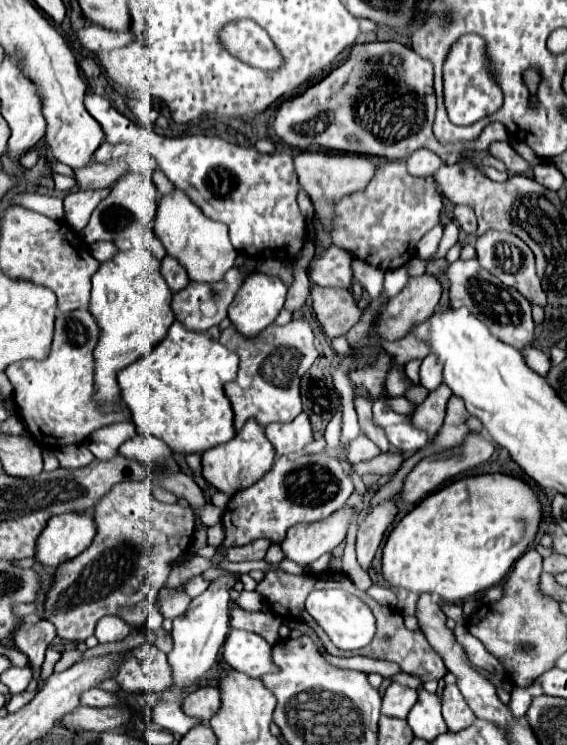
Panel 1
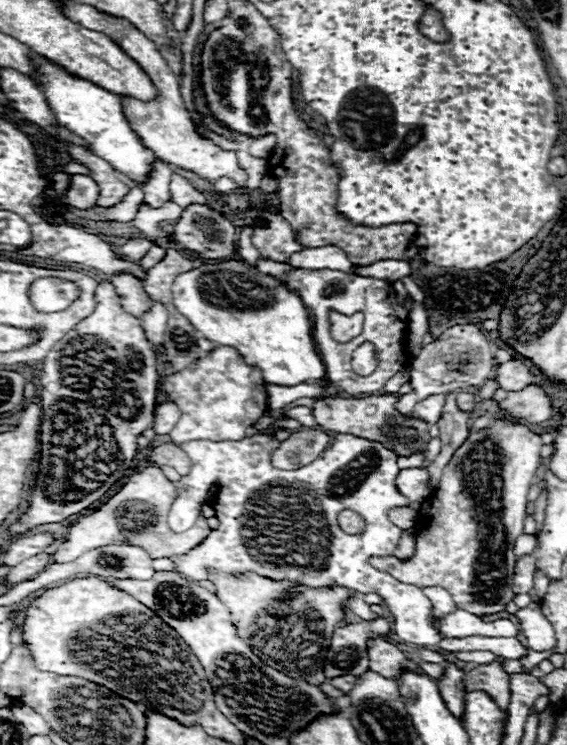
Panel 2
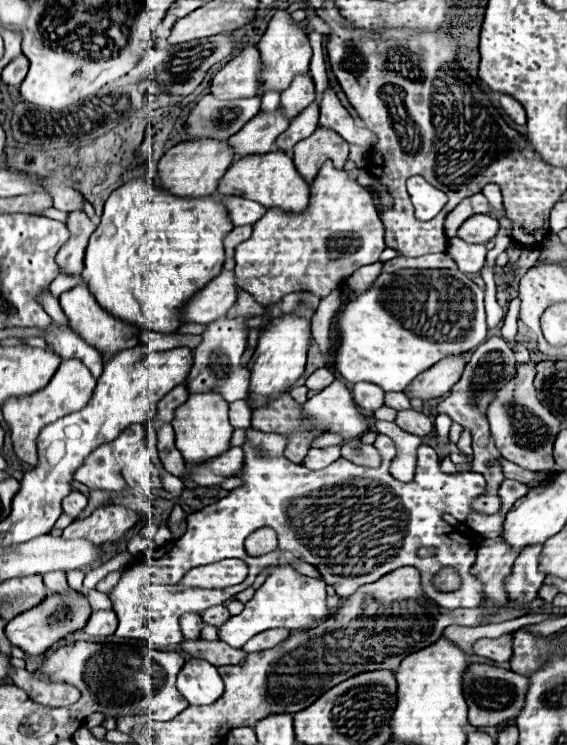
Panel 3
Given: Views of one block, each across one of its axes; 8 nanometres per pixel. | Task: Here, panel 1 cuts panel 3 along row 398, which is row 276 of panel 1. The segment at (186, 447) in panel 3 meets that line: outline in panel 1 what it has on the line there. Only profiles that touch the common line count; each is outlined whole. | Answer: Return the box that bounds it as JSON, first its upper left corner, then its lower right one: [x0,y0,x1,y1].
[154,190,238,284]

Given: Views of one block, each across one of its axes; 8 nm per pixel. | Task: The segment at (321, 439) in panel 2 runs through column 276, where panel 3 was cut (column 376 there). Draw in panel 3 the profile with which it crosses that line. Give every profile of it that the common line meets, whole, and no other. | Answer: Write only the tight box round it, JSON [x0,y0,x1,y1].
[342,438,382,468]

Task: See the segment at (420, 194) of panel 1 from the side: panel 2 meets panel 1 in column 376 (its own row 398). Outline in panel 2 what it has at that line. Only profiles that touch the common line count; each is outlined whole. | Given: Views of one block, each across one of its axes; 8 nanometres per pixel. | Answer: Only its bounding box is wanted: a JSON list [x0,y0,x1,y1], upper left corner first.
[162,346,268,442]

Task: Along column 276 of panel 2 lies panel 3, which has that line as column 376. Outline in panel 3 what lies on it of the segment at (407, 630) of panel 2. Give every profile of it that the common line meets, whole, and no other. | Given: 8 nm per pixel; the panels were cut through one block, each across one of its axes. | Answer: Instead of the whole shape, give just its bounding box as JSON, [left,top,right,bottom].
[110,428,528,646]

